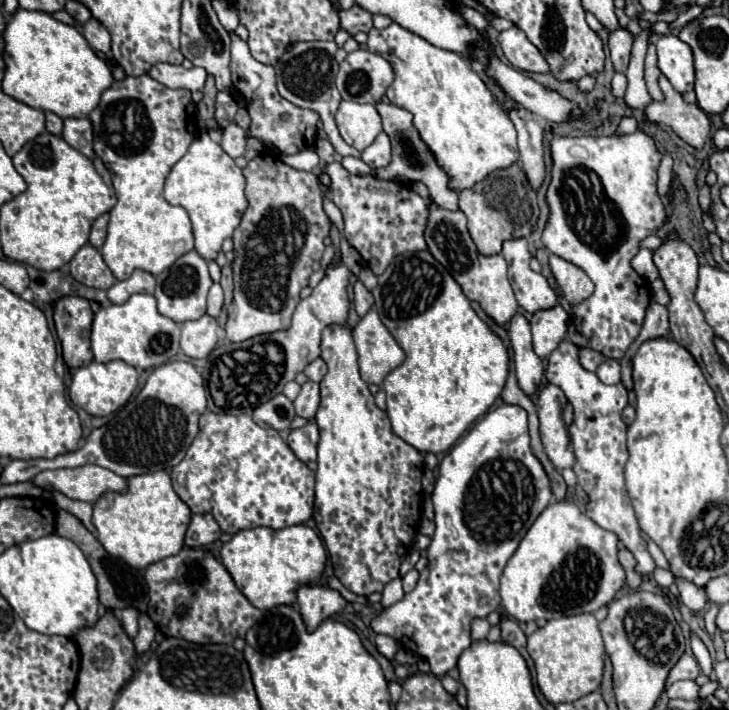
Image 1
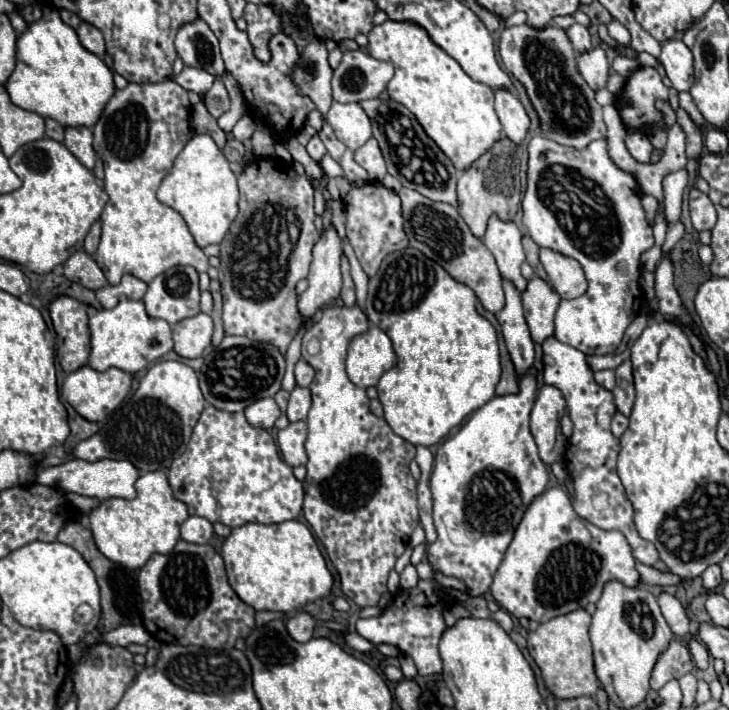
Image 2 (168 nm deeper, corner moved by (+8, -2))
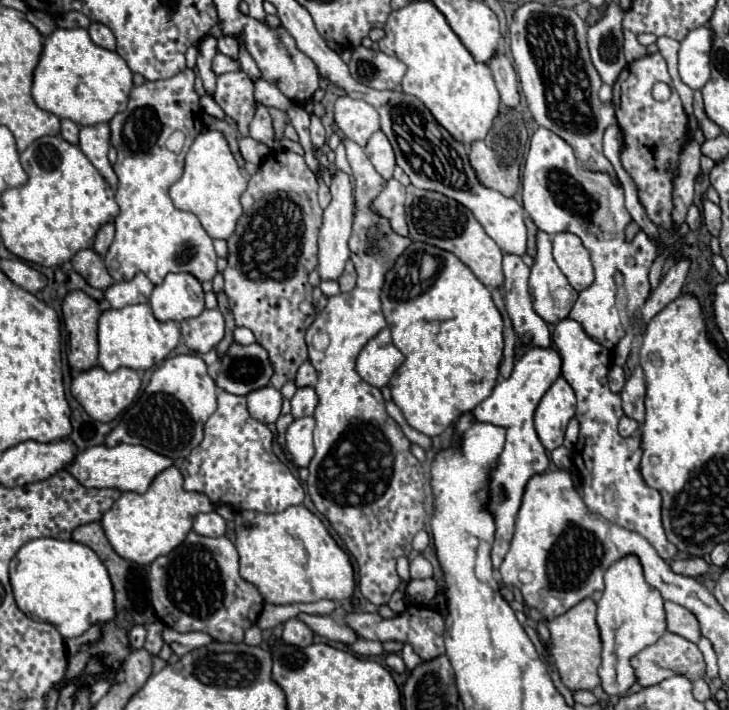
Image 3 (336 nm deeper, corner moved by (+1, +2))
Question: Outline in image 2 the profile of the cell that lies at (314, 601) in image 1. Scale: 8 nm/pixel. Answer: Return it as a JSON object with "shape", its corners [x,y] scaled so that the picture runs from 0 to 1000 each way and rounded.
{"shape":[[[409,861],[392,875],[395,892],[412,906],[422,903],[431,894],[431,883],[433,883],[433,875],[422,861]]]}

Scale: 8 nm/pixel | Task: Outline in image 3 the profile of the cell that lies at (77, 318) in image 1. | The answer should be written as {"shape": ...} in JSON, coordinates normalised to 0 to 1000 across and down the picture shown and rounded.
{"shape":[[[97,410],[86,421],[86,455],[95,469],[95,514],[119,523],[133,514],[133,424],[114,410]]]}

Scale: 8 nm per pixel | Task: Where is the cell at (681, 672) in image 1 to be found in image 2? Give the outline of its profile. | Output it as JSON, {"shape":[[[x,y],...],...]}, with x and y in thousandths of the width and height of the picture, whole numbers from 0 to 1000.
{"shape":[[[922,903],[922,908],[905,923],[905,931],[894,945],[892,968],[897,973],[905,973],[905,968],[911,968],[916,959],[933,956],[947,945],[949,945],[949,925],[944,920],[944,911],[938,911],[930,903]]]}

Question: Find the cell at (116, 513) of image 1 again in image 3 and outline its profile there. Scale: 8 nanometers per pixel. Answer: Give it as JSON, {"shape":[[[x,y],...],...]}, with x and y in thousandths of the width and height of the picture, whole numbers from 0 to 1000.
{"shape":[[[232,658],[210,675],[202,694],[166,694],[158,711],[141,725],[139,737],[150,765],[169,787],[191,796],[204,796],[213,785],[235,779],[257,756],[265,742],[265,728],[270,723],[281,723],[289,717],[292,708],[284,703],[284,697],[270,692],[254,692],[248,663],[243,658]]]}

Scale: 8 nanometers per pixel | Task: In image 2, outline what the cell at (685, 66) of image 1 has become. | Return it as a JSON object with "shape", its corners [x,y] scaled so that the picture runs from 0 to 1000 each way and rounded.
{"shape":[[[916,55],[914,61],[908,61],[908,75],[903,83],[911,92],[914,106],[927,128],[944,128],[949,123],[949,72],[933,55]]]}

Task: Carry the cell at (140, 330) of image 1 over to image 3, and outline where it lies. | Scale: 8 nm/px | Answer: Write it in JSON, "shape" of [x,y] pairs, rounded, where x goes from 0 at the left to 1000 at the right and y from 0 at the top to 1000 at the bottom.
{"shape":[[[174,430],[169,435],[150,435],[136,449],[136,514],[144,523],[177,517],[185,523],[207,520],[221,511],[246,483],[246,461],[237,452],[221,455],[210,446],[204,430]]]}

